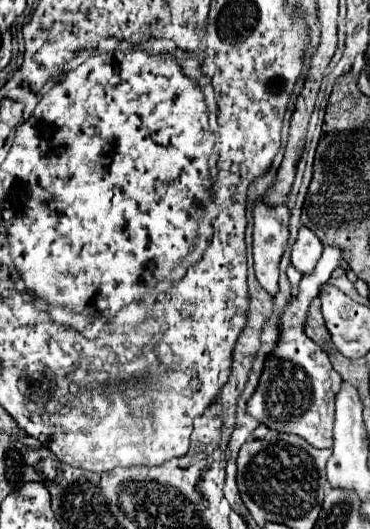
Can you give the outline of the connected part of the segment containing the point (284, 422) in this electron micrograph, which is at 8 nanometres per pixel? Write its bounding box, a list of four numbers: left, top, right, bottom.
[246,247,342,449]

